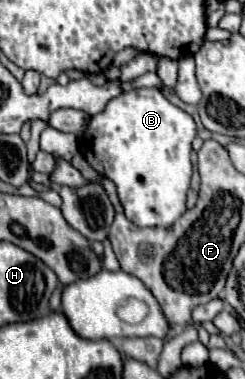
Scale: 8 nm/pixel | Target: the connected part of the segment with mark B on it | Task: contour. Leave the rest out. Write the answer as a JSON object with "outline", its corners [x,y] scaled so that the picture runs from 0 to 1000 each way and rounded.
{"outline":[[[551,235],[494,245],[478,261],[445,266],[445,282],[412,303],[380,303],[363,314],[355,340],[322,361],[322,393],[404,462],[478,488],[478,509],[527,583],[559,599],[698,599],[755,557],[755,509],[776,499],[788,459],[784,375],[800,359],[788,309],[690,272],[657,240]]]}

